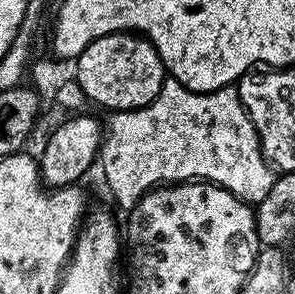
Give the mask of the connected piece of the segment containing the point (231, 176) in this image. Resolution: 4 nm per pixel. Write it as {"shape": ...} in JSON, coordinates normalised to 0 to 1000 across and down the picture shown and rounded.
{"shape":[[[566,269],[553,282],[553,296],[539,310],[532,333],[512,347],[508,357],[492,357],[478,371],[431,371],[420,378],[397,378],[380,388],[383,398],[363,412],[363,435],[349,452],[349,476],[336,510],[336,575],[356,585],[356,629],[369,639],[376,667],[397,680],[397,697],[414,718],[434,718],[454,697],[471,690],[471,677],[508,643],[522,636],[556,636],[590,622],[620,616],[702,616],[712,629],[746,629],[749,639],[783,650],[817,684],[841,684],[847,701],[868,704],[881,684],[905,677],[905,650],[919,650],[932,612],[932,578],[922,561],[902,548],[885,490],[878,486],[878,459],[864,446],[864,432],[851,418],[851,405],[837,391],[837,378],[824,364],[824,350],[810,337],[800,299],[766,296],[756,303],[732,303],[725,316],[654,316],[634,296],[620,296],[583,269]]]}

